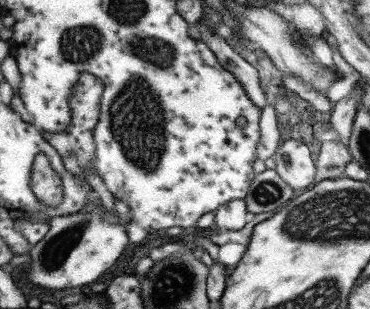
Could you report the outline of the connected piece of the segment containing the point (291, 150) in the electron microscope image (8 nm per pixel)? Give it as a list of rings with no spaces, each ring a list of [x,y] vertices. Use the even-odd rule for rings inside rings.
[[[292,139],[281,141],[273,154],[273,160],[274,170],[294,190],[315,183],[316,162],[313,162],[311,151],[304,143]]]

